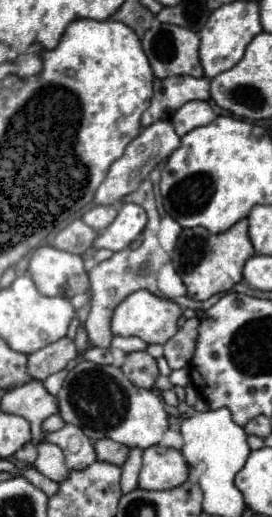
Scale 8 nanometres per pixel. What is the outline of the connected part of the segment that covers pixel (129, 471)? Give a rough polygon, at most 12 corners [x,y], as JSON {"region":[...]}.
{"region":[[132,448],[122,466],[122,492],[138,488],[142,450]]}

